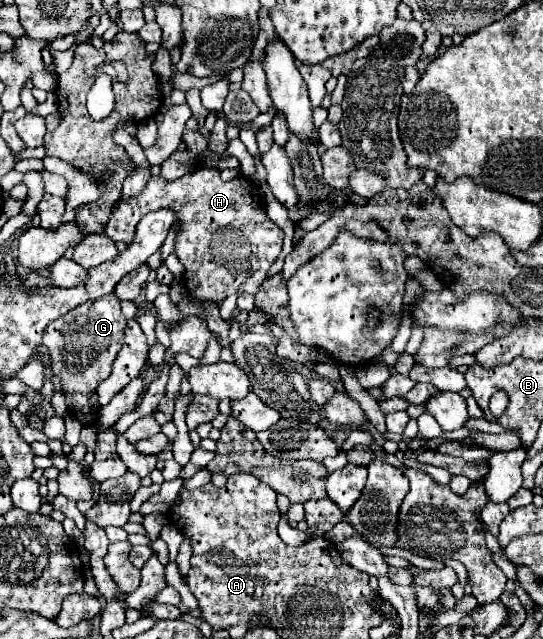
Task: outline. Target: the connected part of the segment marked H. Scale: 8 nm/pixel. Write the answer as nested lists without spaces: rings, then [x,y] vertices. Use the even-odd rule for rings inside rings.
[[[198,167],[194,173],[188,173],[172,183],[164,181],[162,177],[150,177],[146,187],[136,197],[122,197],[118,201],[118,205],[114,205],[104,233],[112,241],[116,241],[116,243],[122,241],[128,245],[134,239],[138,221],[146,213],[158,211],[158,209],[172,209],[176,213],[174,221],[180,221],[176,243],[174,243],[174,253],[176,253],[178,261],[184,265],[184,285],[192,297],[196,297],[200,301],[220,303],[222,299],[226,299],[232,293],[236,293],[236,295],[242,295],[242,293],[256,295],[258,293],[258,287],[266,279],[268,267],[280,255],[284,233],[268,219],[268,215],[262,207],[260,191],[250,179],[236,177],[232,181],[222,181],[220,171],[208,169],[208,167]]]

